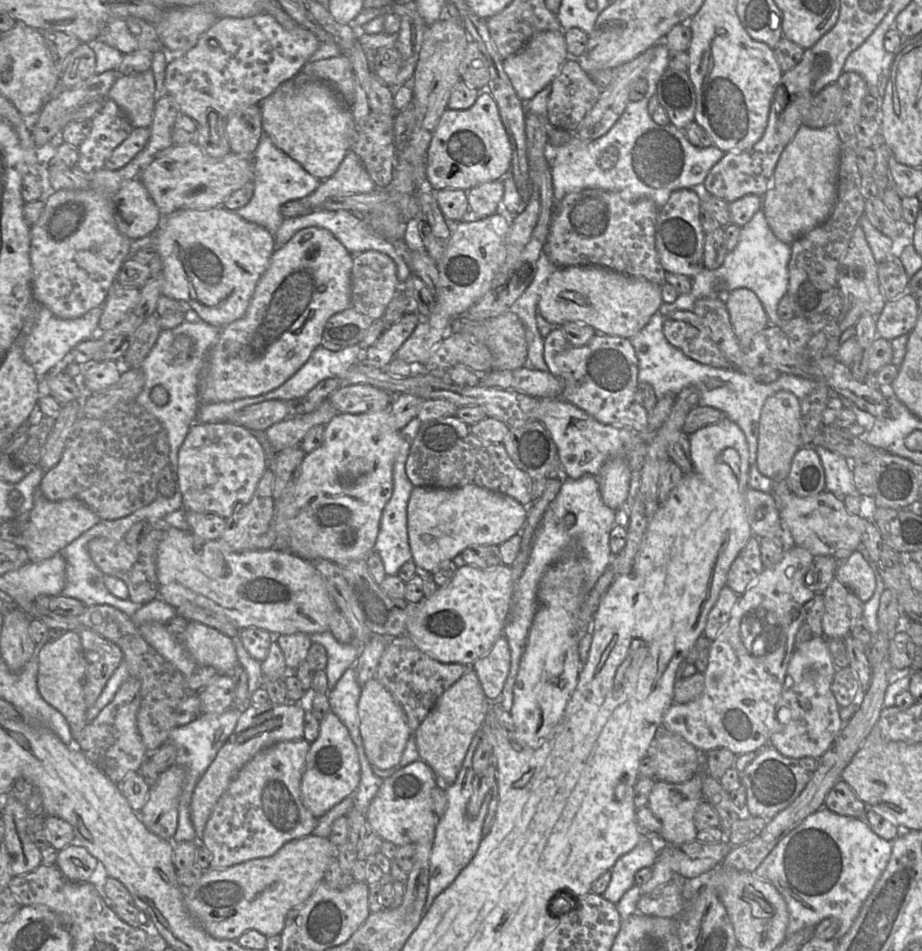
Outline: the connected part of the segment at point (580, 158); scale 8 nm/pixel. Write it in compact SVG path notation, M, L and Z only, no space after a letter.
M664 40L655 44L655 55L645 75L648 88L639 101L629 101L624 112L604 135L582 140L572 137L561 146L547 142L544 156L551 168L554 205L567 194L588 188L614 191L627 201L651 199L660 209L673 191L704 183L712 167L724 152L712 145L699 148L672 123L659 125L647 111L648 100L656 95L657 83L668 65L668 48Z

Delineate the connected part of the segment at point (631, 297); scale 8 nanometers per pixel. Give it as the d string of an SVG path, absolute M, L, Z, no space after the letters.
M573 265L561 267L552 273L538 302L538 312L552 325L567 322L586 324L597 333L631 339L649 322L663 303L661 286L643 278L629 276L600 265Z

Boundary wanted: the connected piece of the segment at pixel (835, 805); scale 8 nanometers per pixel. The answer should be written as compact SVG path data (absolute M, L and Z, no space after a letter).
M840 779L825 799L826 807L840 815L861 818L868 806L861 801L848 783Z

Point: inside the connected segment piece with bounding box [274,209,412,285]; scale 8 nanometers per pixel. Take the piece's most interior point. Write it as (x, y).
(353, 233)

